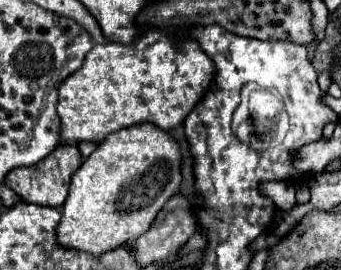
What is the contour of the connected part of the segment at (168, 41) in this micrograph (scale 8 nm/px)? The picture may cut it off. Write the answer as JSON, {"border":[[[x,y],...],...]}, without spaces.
{"border":[[[158,29],[138,37],[132,45],[94,45],[82,67],[60,85],[56,113],[62,123],[62,143],[100,143],[106,135],[136,123],[152,123],[168,131],[180,125],[202,99],[214,71],[198,43],[192,39],[174,41]]]}

